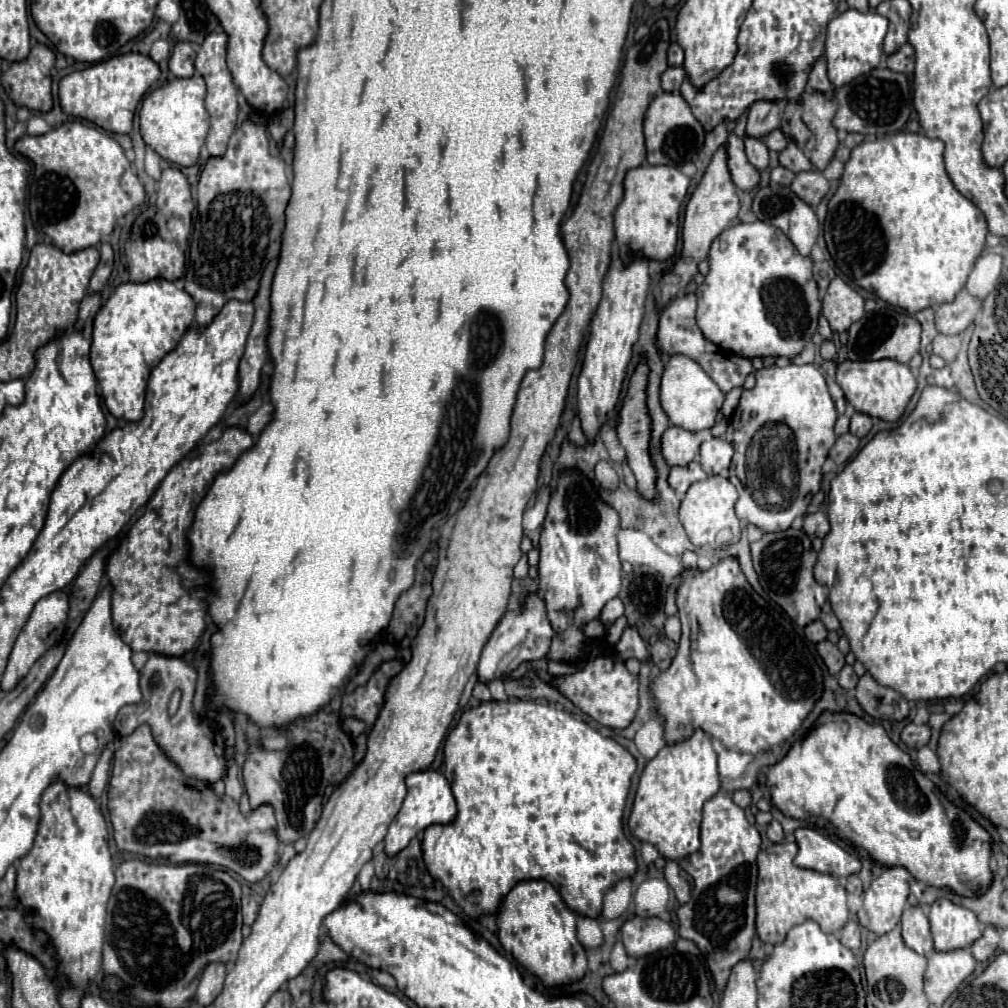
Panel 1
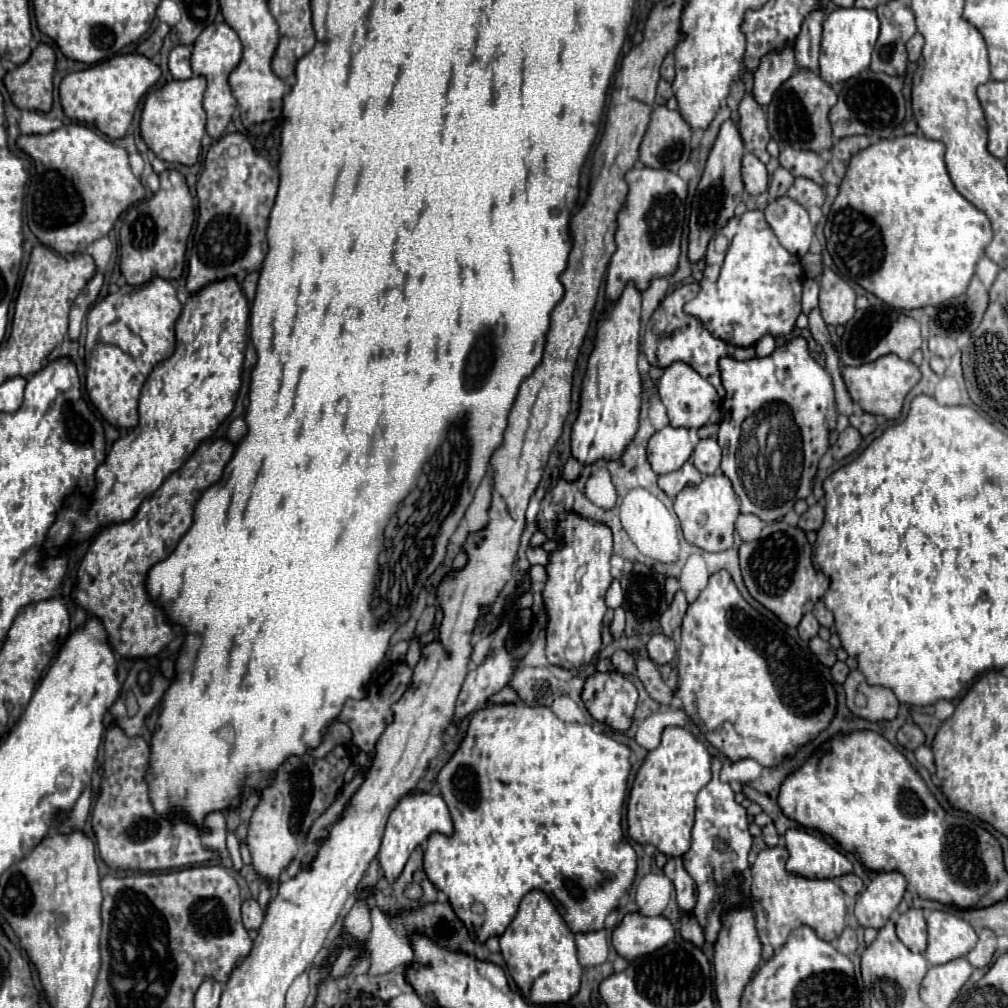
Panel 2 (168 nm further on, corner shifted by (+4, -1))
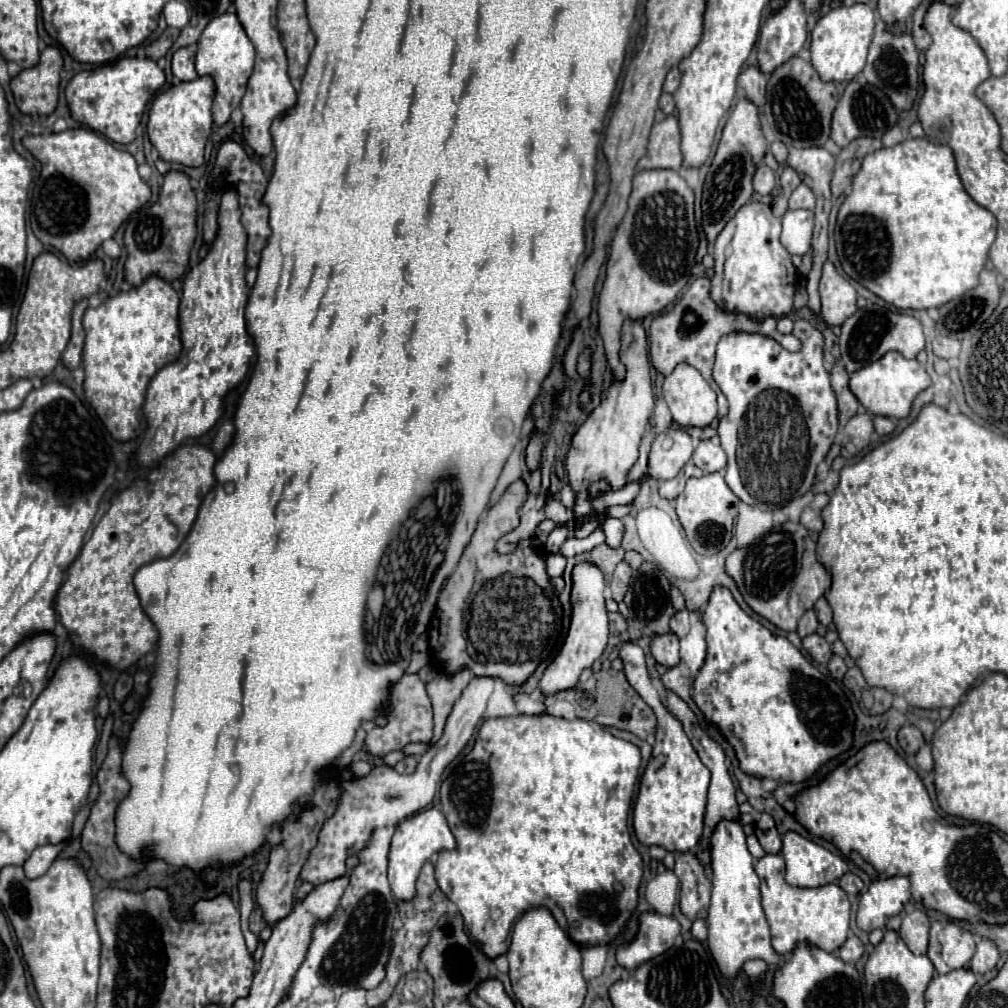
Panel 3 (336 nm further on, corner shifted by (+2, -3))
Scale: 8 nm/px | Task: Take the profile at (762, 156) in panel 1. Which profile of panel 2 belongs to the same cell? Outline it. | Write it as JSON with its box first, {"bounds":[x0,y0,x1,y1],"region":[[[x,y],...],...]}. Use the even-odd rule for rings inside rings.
{"bounds":[739,94,771,162],"region":[[[745,94],[739,104],[739,130],[745,148],[755,154],[761,162],[769,162],[767,142],[771,140],[771,134],[767,130],[765,106],[757,104],[753,94]]]}

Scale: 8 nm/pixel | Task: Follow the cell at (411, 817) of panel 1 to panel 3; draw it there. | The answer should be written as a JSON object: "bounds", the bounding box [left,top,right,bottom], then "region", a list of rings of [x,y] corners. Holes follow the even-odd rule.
{"bounds":[389,808,455,900],"region":[[[425,808],[415,812],[413,816],[399,822],[389,850],[389,884],[397,900],[411,900],[415,896],[415,880],[419,874],[419,868],[425,860],[429,860],[431,854],[439,850],[453,850],[455,838],[449,830],[449,824],[445,820],[445,814],[439,808]]]}

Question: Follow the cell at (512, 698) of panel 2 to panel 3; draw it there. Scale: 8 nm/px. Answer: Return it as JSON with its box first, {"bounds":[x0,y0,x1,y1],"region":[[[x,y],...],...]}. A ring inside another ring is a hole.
{"bounds":[515,694,543,714],"region":[[[515,694],[515,708],[519,714],[543,714],[543,702],[541,698],[535,698],[533,694]]]}

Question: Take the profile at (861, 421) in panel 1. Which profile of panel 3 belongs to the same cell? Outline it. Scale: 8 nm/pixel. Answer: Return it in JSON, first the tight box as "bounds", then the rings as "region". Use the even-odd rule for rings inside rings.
{"bounds":[873,416,895,436],"region":[[[875,416],[873,418],[873,426],[875,426],[875,432],[879,436],[885,436],[885,434],[891,434],[893,432],[895,422],[891,418],[887,418],[887,416]]]}

